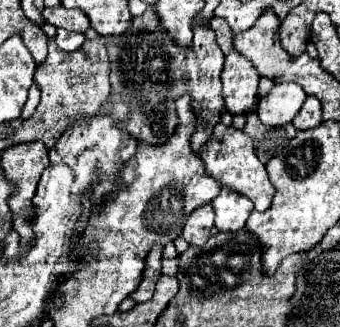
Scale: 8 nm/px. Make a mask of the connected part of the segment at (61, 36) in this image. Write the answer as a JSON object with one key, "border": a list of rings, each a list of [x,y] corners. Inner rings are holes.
{"border":[[[58,29],[56,31],[56,43],[62,51],[76,51],[82,47],[82,43],[86,41],[86,37],[82,33],[72,33],[72,31],[66,31],[66,29]]]}

